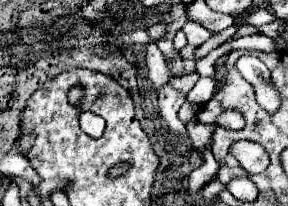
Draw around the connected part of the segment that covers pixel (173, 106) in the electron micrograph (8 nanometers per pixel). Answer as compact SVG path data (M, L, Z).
M171 84L161 88L159 94L159 108L161 108L161 116L167 122L167 126L171 128L171 132L179 134L179 136L187 136L187 128L185 124L177 118L177 112L181 108L181 104L185 102L185 94L179 94L177 90L171 88Z

